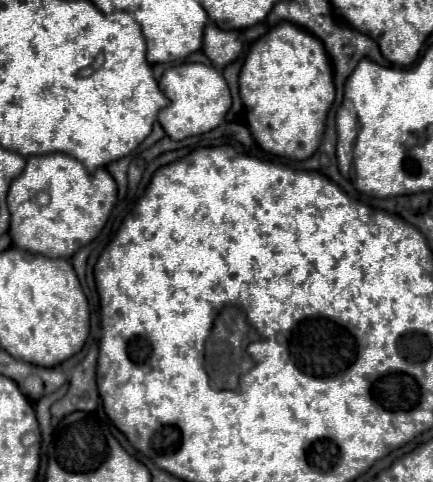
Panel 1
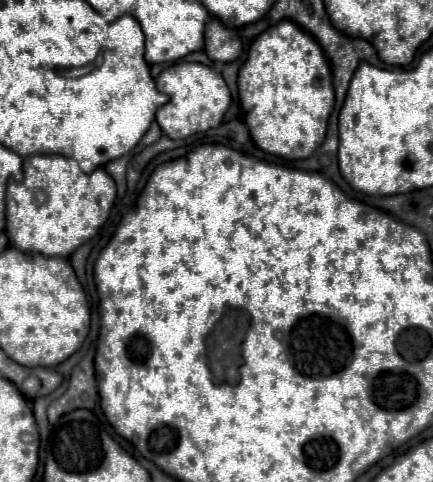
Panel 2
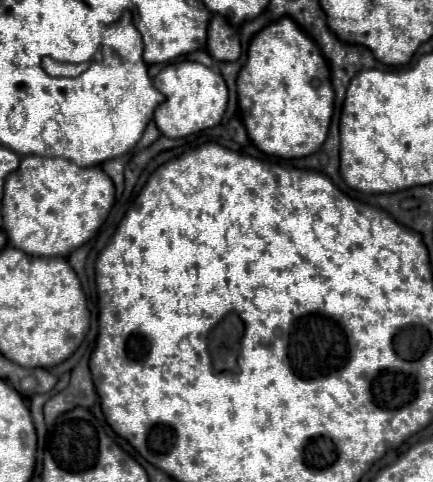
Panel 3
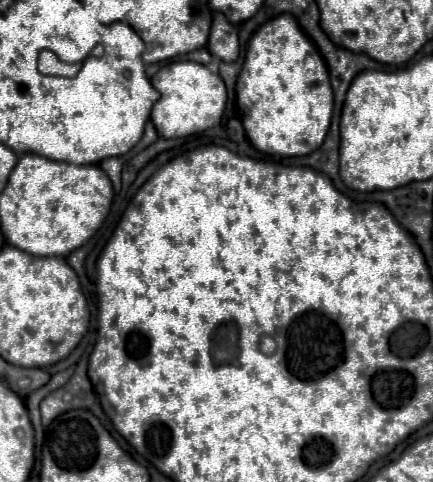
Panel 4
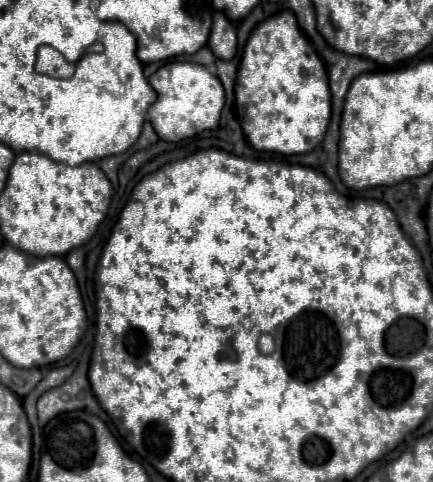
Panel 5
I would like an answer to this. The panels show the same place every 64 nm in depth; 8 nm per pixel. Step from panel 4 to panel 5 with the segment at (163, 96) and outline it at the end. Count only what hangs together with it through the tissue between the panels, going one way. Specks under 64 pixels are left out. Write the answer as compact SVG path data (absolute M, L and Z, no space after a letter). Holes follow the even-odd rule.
M168 62L150 76L150 86L156 90L158 100L148 114L154 130L162 140L178 142L192 138L204 130L218 128L226 98L222 82L206 66L194 62Z

